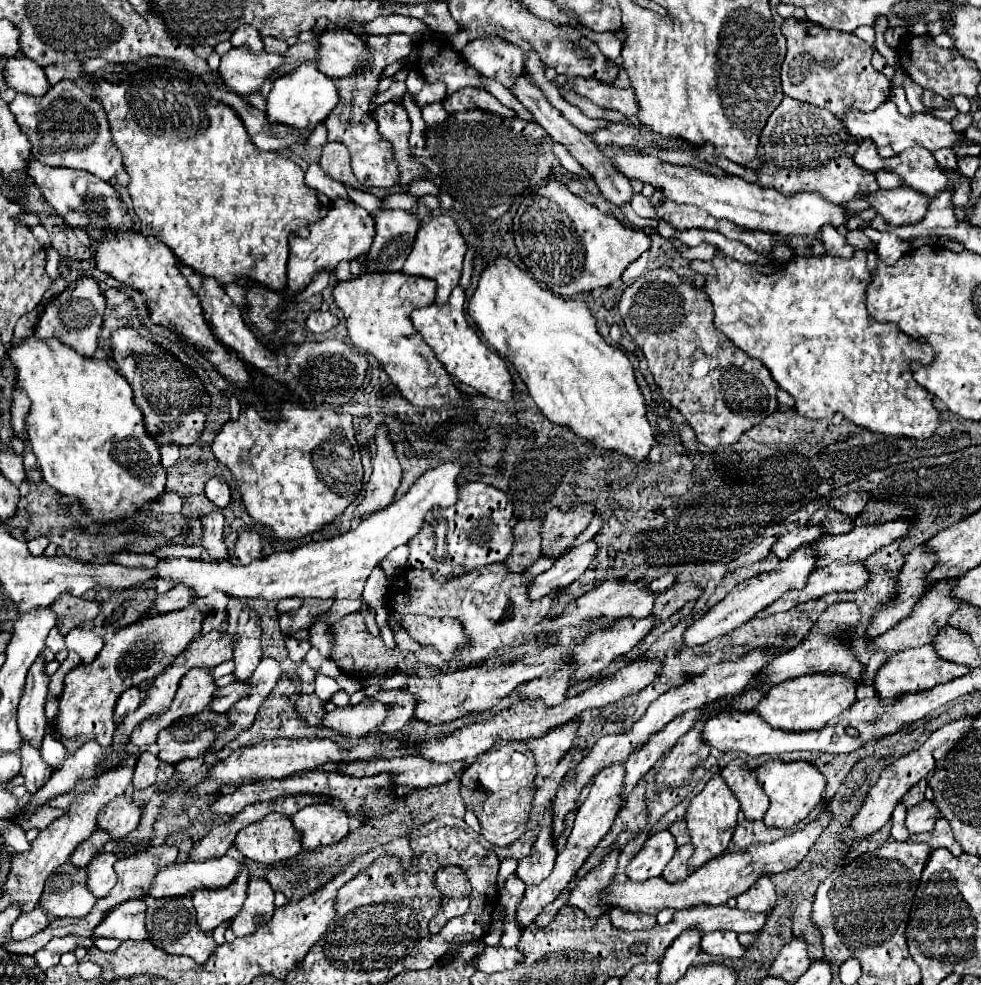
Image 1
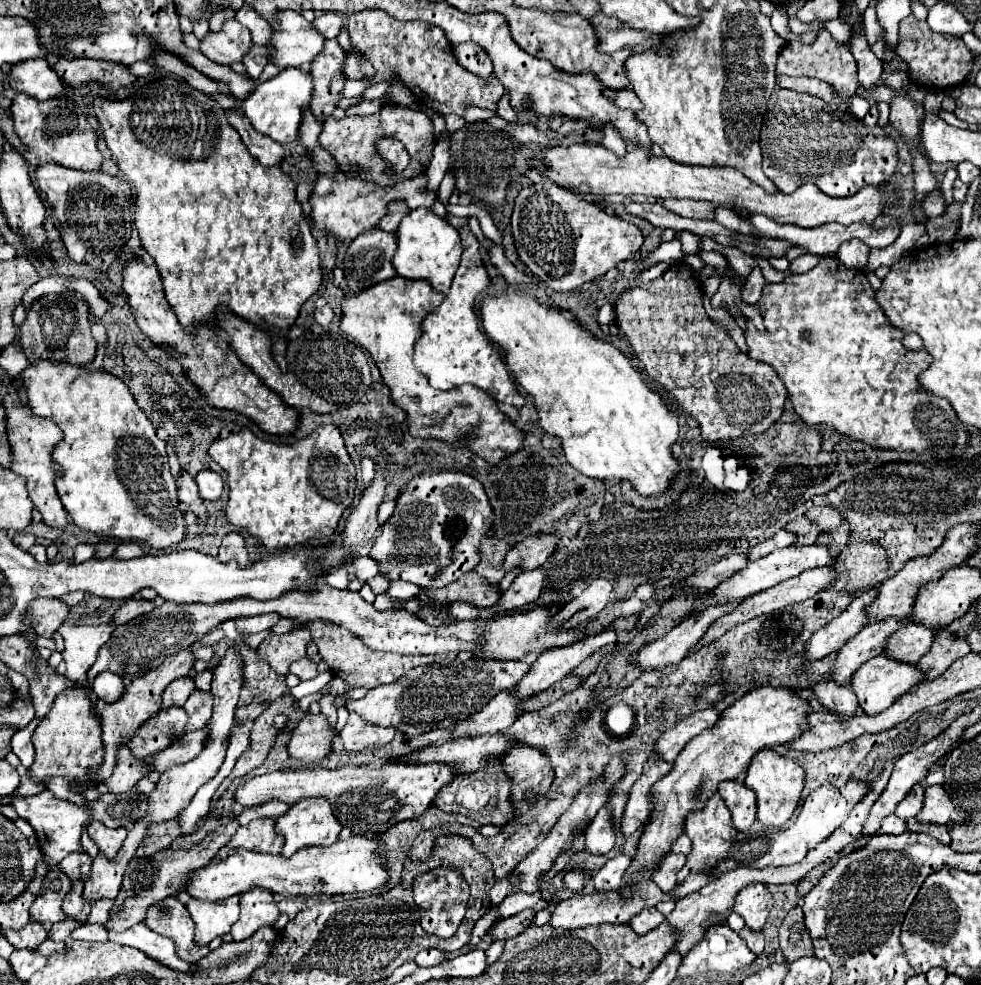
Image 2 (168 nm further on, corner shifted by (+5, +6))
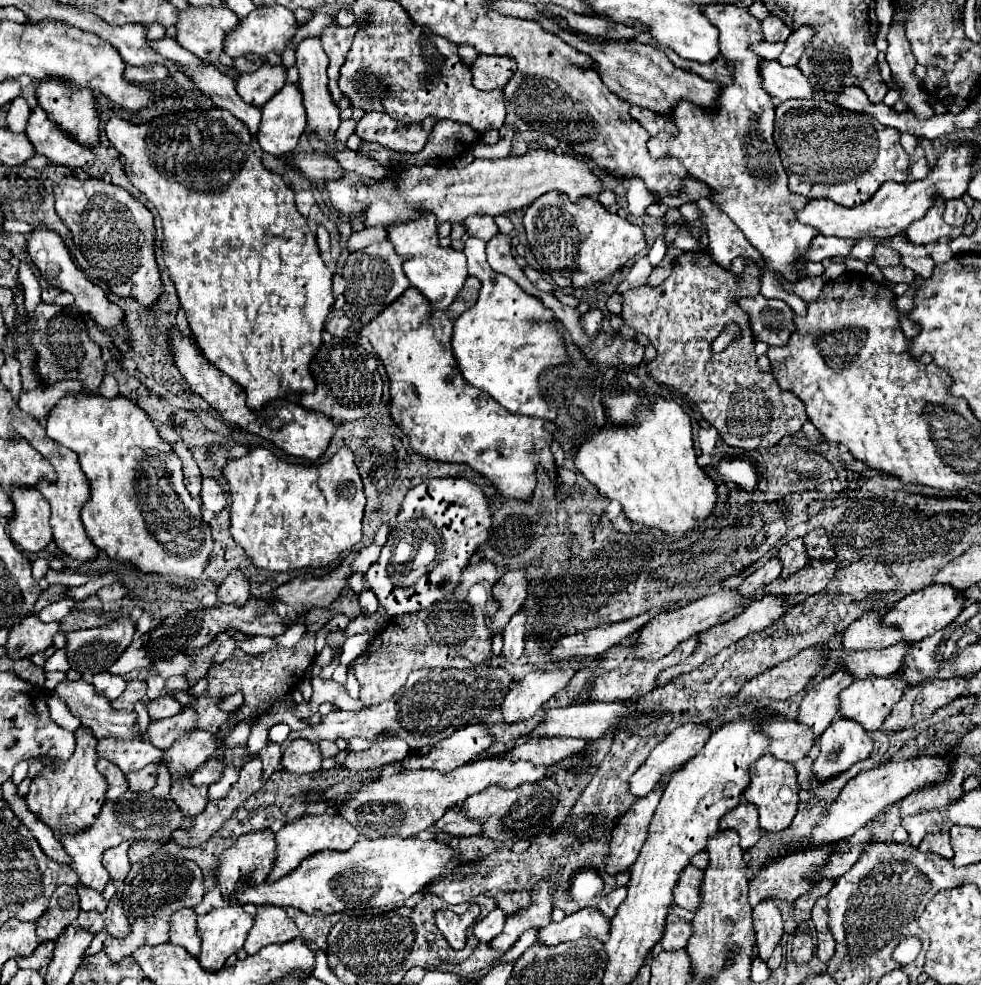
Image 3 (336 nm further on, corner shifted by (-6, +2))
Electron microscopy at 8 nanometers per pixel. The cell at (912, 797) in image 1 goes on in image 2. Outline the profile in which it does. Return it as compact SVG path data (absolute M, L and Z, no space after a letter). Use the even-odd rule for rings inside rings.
M916 783L916 785L910 789L910 793L906 795L906 799L902 799L902 803L898 803L896 815L898 815L902 821L908 821L908 819L916 817L916 815L922 811L924 789L926 789L924 783Z

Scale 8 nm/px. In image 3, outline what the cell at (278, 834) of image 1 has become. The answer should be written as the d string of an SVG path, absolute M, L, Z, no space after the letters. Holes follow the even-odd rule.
M271 829L241 835L237 843L221 855L217 867L217 883L223 895L231 895L237 889L237 881L241 879L261 883L273 869L275 857L277 843Z

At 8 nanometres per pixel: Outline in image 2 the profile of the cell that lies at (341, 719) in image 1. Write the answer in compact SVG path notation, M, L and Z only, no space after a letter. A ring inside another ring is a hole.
M308 713L298 727L292 729L290 733L290 743L288 743L288 755L310 765L320 759L324 759L330 753L330 745L334 741L336 733L334 729L328 727L326 717L312 715Z

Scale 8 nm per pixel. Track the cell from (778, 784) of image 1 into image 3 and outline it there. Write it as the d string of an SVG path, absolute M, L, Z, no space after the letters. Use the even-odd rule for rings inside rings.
M765 753L757 763L753 763L753 779L743 795L745 801L757 805L759 809L759 823L765 831L783 831L791 825L797 807L799 807L799 783L797 783L797 769L791 763L777 761L773 755Z

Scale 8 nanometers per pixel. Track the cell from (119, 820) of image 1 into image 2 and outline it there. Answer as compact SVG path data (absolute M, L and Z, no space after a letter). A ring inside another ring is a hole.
M96 823L88 827L88 835L98 845L100 853L106 855L106 859L114 859L114 855L118 855L126 839L126 829L106 829L100 823Z

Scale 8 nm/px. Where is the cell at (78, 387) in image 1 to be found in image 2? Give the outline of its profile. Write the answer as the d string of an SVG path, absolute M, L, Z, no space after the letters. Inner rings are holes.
M52 361L32 363L22 371L22 377L28 391L30 411L38 417L52 419L64 431L64 439L54 447L52 455L64 469L64 475L56 479L56 489L70 519L84 531L108 537L116 543L138 541L152 551L170 549L180 543L188 533L188 525L178 507L180 501L174 477L168 469L166 443L158 439L156 429L136 405L126 383L106 371L90 373L86 367Z

